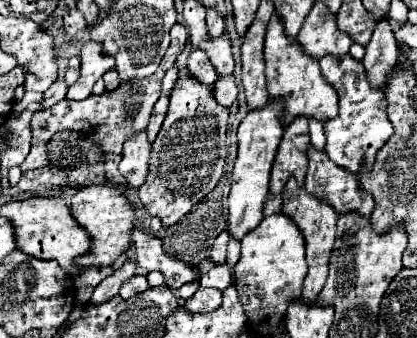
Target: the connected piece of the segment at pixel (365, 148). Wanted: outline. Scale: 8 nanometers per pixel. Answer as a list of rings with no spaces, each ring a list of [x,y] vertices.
[[[329,54],[325,56],[325,60],[319,60],[319,64],[321,64],[323,76],[339,94],[339,114],[335,118],[323,120],[323,128],[327,136],[325,152],[337,166],[357,174],[361,168],[361,162],[367,162],[367,168],[371,168],[371,164],[375,162],[377,150],[393,134],[393,124],[387,116],[385,92],[381,88],[371,86],[363,64],[359,60],[351,60],[349,54],[345,54],[343,58]]]

